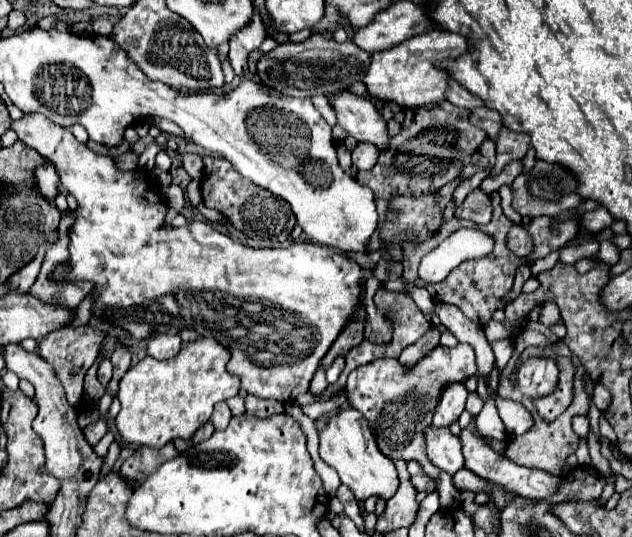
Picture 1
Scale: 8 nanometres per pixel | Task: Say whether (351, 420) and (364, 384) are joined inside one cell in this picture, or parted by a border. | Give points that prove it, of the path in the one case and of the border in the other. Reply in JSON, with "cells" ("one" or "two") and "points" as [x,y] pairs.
{"cells":"two","points":[[346,404],[360,411],[361,415],[368,419],[369,427],[372,434],[376,437],[380,450],[389,459],[394,461]]}

